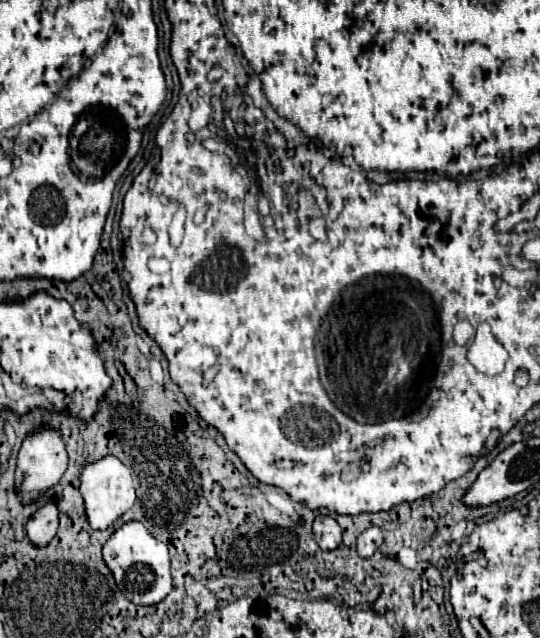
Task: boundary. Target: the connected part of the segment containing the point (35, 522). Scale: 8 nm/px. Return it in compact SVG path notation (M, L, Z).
M49 500L29 518L27 536L33 544L43 546L55 536L57 526L59 526L59 510L57 510L57 504L53 500Z

